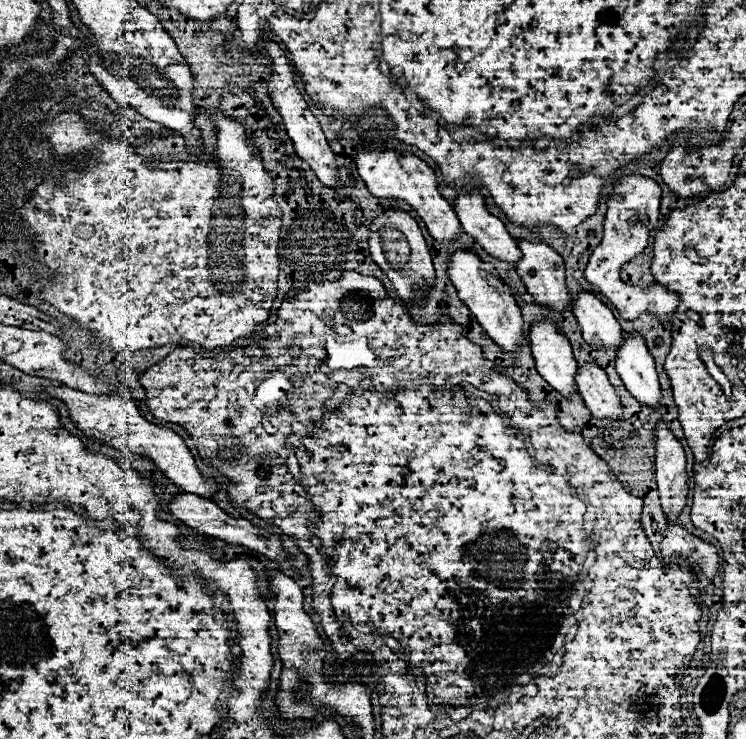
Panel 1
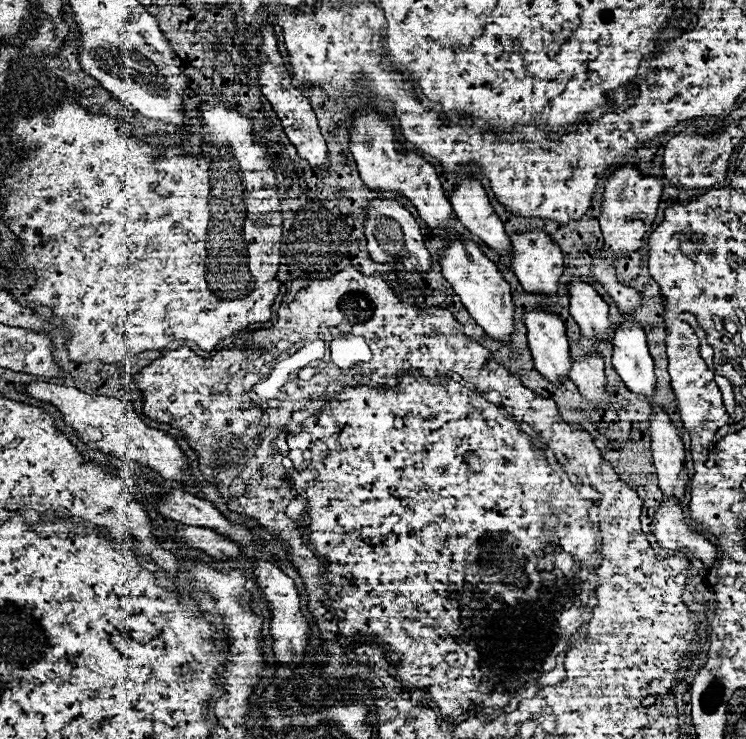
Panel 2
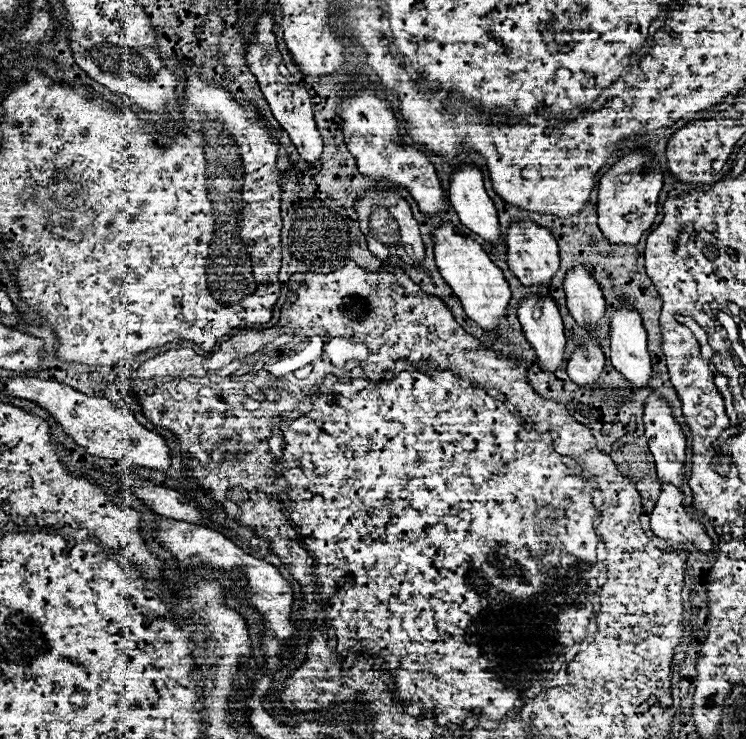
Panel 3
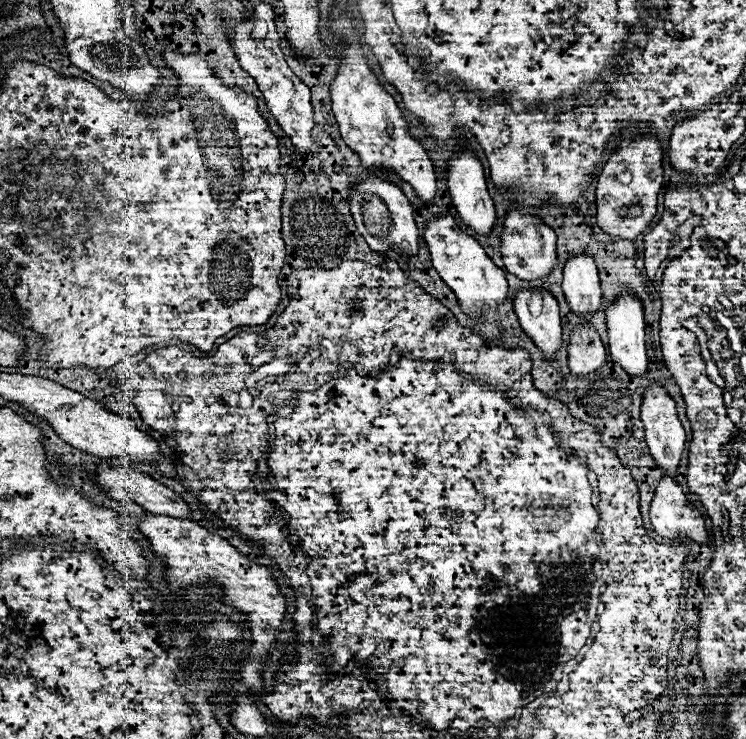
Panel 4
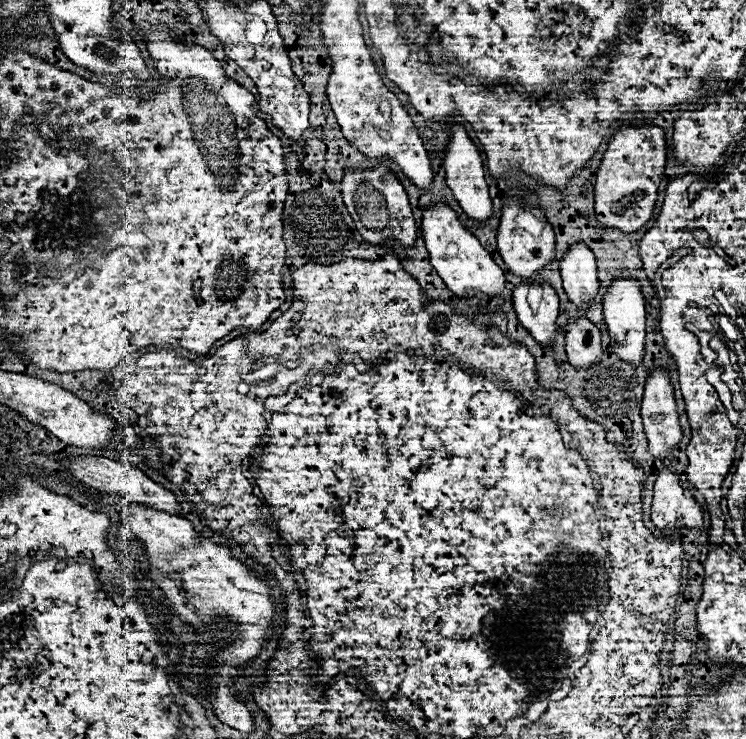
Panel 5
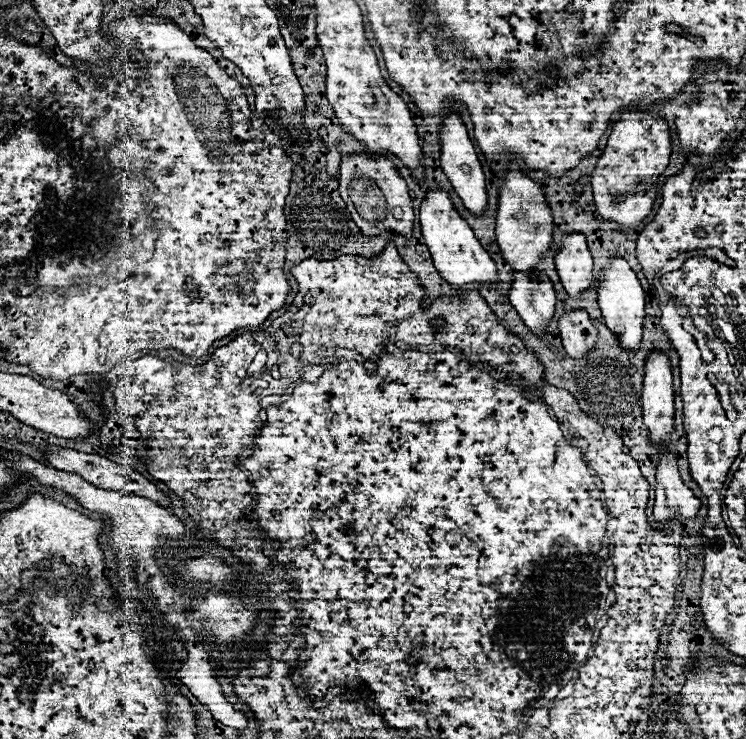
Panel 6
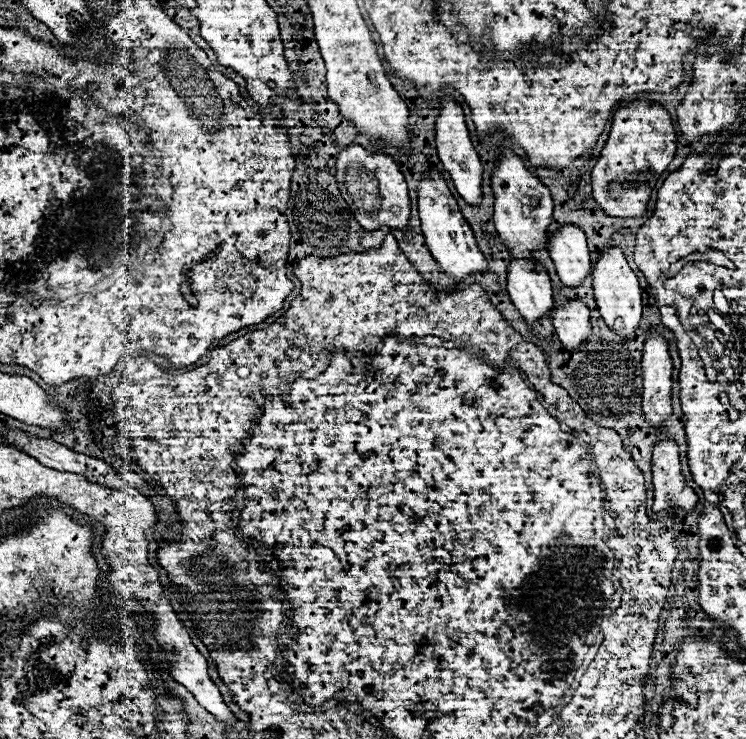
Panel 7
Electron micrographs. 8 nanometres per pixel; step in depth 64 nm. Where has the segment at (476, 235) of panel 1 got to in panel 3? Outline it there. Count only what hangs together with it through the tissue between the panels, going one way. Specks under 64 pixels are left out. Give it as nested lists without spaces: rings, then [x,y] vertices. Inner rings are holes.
[[[462,166],[454,172],[448,198],[460,222],[490,244],[500,242],[498,212],[486,194],[482,172],[476,166]]]

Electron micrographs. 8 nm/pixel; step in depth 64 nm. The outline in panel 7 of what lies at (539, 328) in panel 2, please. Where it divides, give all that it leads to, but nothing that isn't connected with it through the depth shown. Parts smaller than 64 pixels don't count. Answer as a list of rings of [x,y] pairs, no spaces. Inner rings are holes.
[[[510,262],[508,294],[528,324],[534,324],[542,316],[548,316],[554,306],[548,272],[538,262]]]

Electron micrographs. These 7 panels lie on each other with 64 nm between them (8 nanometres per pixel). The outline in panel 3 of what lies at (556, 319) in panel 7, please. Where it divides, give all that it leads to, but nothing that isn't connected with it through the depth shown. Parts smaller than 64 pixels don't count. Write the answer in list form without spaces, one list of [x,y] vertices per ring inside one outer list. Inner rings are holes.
[[[588,338],[588,342],[584,346],[578,346],[574,350],[574,354],[568,360],[568,376],[572,382],[580,384],[582,388],[592,386],[594,382],[598,382],[602,370],[604,370],[604,354],[598,346],[598,342],[594,338]]]

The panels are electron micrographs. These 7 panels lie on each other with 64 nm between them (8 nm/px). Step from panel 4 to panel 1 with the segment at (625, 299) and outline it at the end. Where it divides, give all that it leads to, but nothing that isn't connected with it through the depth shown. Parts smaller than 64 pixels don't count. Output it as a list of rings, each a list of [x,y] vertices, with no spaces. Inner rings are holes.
[[[624,334],[624,344],[618,350],[616,370],[624,380],[626,390],[652,410],[660,408],[660,382],[650,356],[640,336]]]

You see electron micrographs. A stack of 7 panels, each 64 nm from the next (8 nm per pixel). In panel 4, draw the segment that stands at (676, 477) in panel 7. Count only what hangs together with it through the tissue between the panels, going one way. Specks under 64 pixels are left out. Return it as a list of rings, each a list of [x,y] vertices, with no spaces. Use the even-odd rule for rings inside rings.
[[[664,476],[656,488],[650,508],[650,522],[656,534],[668,540],[692,540],[708,544],[708,532],[702,514],[688,502],[682,488]]]

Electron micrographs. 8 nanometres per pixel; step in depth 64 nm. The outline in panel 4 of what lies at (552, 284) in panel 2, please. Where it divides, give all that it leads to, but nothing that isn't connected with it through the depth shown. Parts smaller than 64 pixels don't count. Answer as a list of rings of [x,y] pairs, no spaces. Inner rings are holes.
[[[510,212],[504,222],[504,232],[500,236],[502,240],[502,258],[504,266],[510,274],[514,274],[520,280],[538,280],[548,276],[556,266],[556,234],[552,228],[540,224],[536,216],[522,216],[520,212]]]

